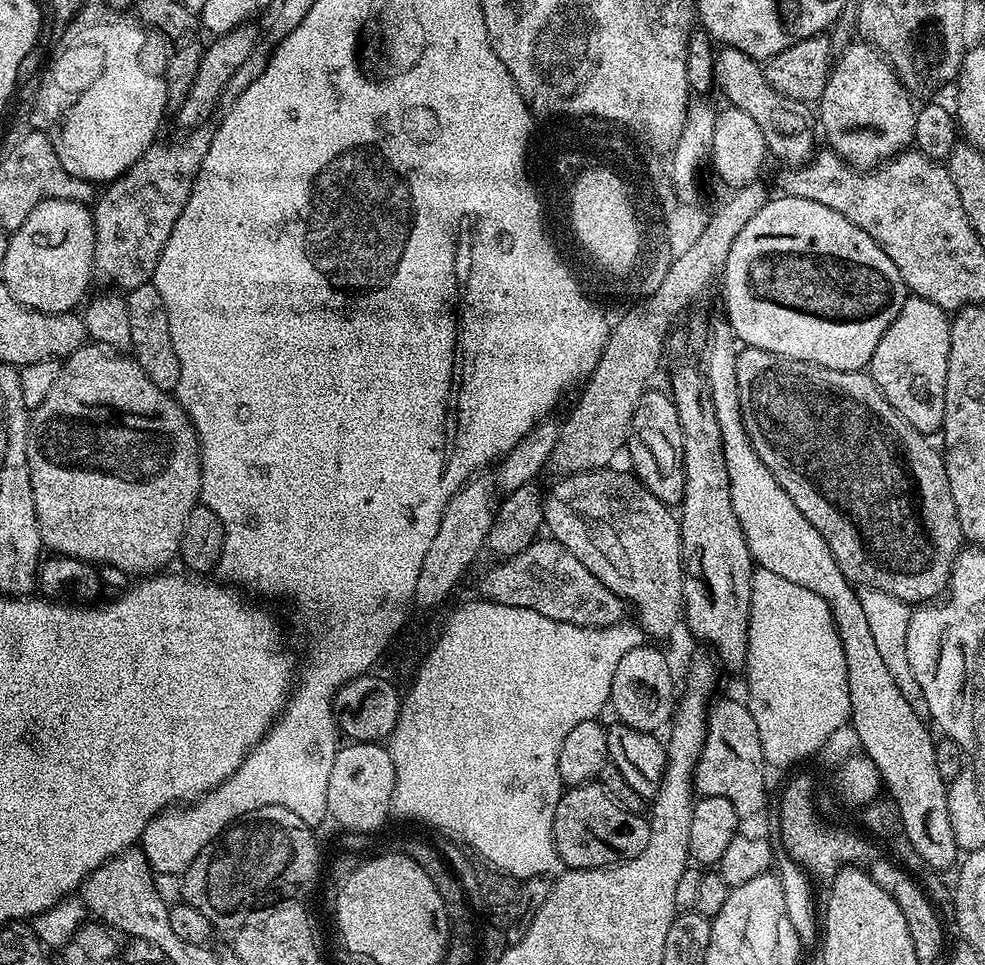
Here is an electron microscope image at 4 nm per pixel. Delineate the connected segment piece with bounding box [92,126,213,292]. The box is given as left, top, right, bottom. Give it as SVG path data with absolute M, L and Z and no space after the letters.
M201 126L191 129L185 135L188 136L185 140L176 140L173 144L154 143L135 164L107 185L101 191L104 192L101 196L99 193L92 208L92 221L96 231L94 276L97 281L101 280L104 286L115 286L117 289L129 292L140 285L149 283L155 277L158 260L174 230L174 222L178 222L192 193L202 158L206 158L206 150L210 150L212 133L211 127Z

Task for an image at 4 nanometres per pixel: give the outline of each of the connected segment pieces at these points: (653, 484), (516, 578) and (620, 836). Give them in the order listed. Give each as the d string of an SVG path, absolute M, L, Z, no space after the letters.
M648 390L638 402L637 409L630 421L626 454L632 463L631 471L644 488L654 494L661 502L669 506L679 505L684 499L684 455L682 454L682 422L678 422L678 410L667 391L653 392Z
M537 538L516 556L501 559L498 563L501 564L486 569L480 576L479 595L485 601L511 608L534 610L546 618L568 622L579 628L613 628L625 619L626 605L618 598L618 594L602 586L602 582L598 582L598 578L594 578L594 574L590 574L590 570L586 570L586 566L582 566L582 562L578 562L578 558L574 558L574 554L570 554L570 550L562 547L557 540Z
M593 782L590 784L578 784L569 787L567 791L561 795L558 806L556 807L556 813L554 814L554 842L556 843L556 849L560 855L560 860L569 869L574 868L609 868L611 864L620 864L623 860L633 860L638 854L642 854L642 850L646 850L646 842L650 842L650 830L648 829L648 820L639 812L627 812L618 802L612 800L612 795L604 789L604 787L598 783Z

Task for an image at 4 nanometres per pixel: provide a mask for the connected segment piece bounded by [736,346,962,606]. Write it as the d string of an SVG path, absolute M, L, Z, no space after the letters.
M744 346L739 349L736 357L736 377L746 434L750 434L754 450L758 450L758 458L766 462L778 486L782 486L782 490L790 494L794 506L798 506L798 510L806 514L806 522L810 522L810 526L814 526L814 530L818 530L818 534L826 538L826 546L830 546L830 554L834 554L834 562L838 562L844 577L852 581L853 585L865 584L865 589L885 592L909 606L920 606L929 598L939 597L947 589L952 566L962 551L962 537L958 514L954 510L954 498L950 498L950 482L946 482L944 457L937 449L936 452L932 449L932 444L928 441L931 439L897 414L880 387L872 381L871 375L864 370L830 370L817 364L807 364L804 360L787 360L785 356L773 352Z

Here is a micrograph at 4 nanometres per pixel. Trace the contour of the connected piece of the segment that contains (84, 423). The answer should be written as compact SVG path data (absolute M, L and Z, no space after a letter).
M85 342L78 350L74 350L74 354L70 354L64 361L58 374L58 378L54 382L54 387L50 389L50 394L46 394L46 402L42 402L42 406L38 406L30 416L30 438L28 439L28 449L30 450L30 486L34 486L34 510L38 510L38 526L40 527L40 537L44 543L44 548L49 553L57 556L69 556L70 558L78 558L93 566L103 566L109 564L116 566L118 569L127 573L132 578L147 578L153 574L159 573L167 566L171 560L177 559L180 551L180 543L182 542L182 534L186 530L186 522L190 518L190 514L201 503L200 499L200 483L202 482L202 466L200 465L200 439L192 425L192 419L186 414L186 410L176 399L175 395L170 392L164 392L158 386L154 386L154 382L150 382L150 378L146 378L146 374L142 370L139 362L128 354L117 354L95 342Z

